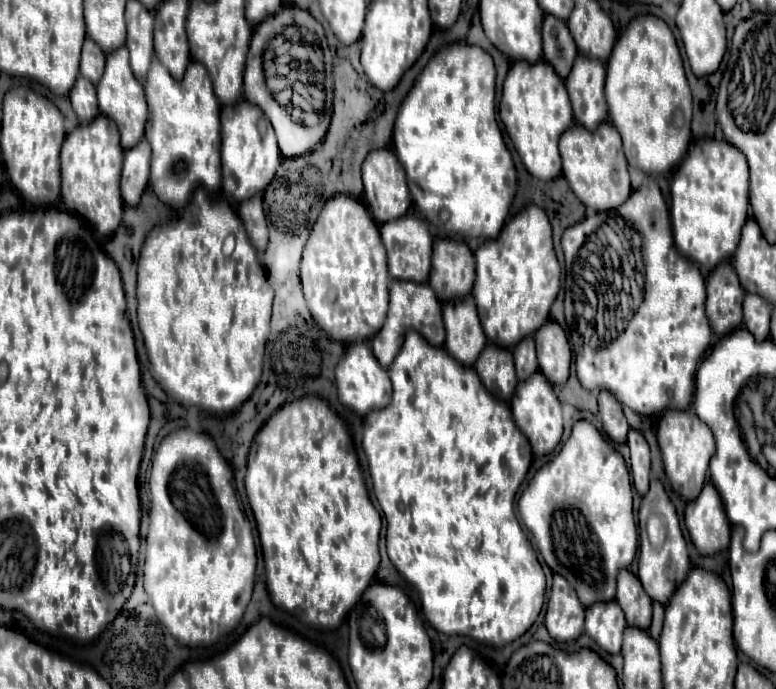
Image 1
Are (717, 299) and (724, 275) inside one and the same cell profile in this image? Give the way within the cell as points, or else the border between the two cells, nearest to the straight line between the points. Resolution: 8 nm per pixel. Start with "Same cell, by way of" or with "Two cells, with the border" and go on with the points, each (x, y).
Same cell, by way of (720, 287)

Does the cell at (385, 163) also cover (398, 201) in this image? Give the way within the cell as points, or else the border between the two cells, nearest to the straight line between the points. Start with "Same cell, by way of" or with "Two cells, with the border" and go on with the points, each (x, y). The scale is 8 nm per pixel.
Same cell, by way of (393, 206)

